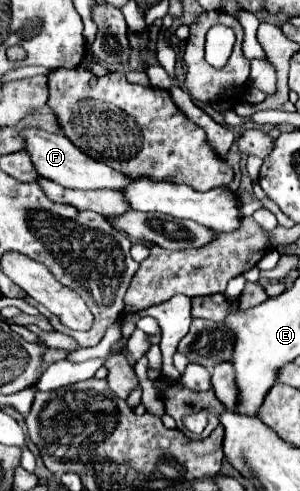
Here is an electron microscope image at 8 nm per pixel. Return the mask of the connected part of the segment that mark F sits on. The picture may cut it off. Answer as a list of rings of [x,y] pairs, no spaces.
[[[31,127],[31,129],[21,131],[21,135],[27,141],[25,149],[29,151],[39,175],[43,175],[45,179],[51,179],[51,181],[55,181],[55,183],[59,183],[63,187],[71,187],[71,189],[115,189],[115,191],[121,191],[129,183],[133,183],[131,177],[107,167],[105,163],[97,163],[89,155],[83,155],[83,151],[79,151],[79,147],[75,147],[63,133],[47,133],[47,131]]]

